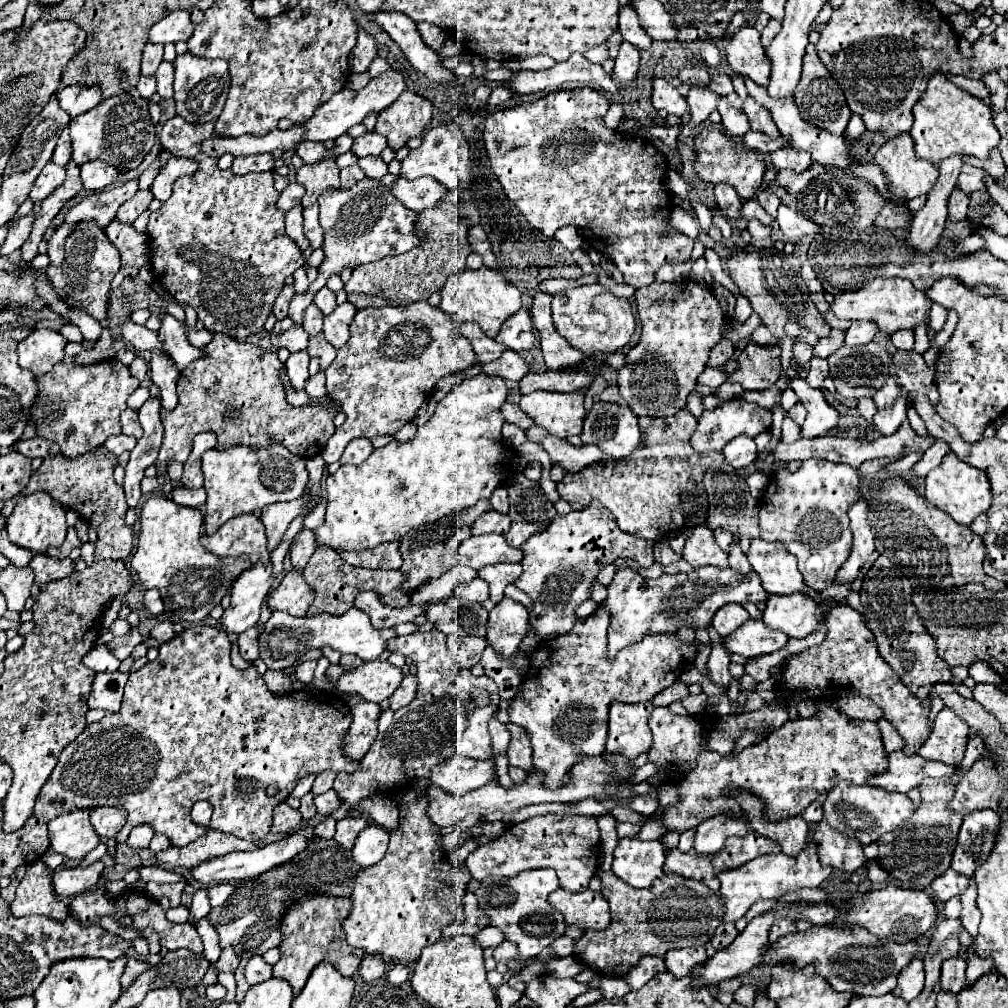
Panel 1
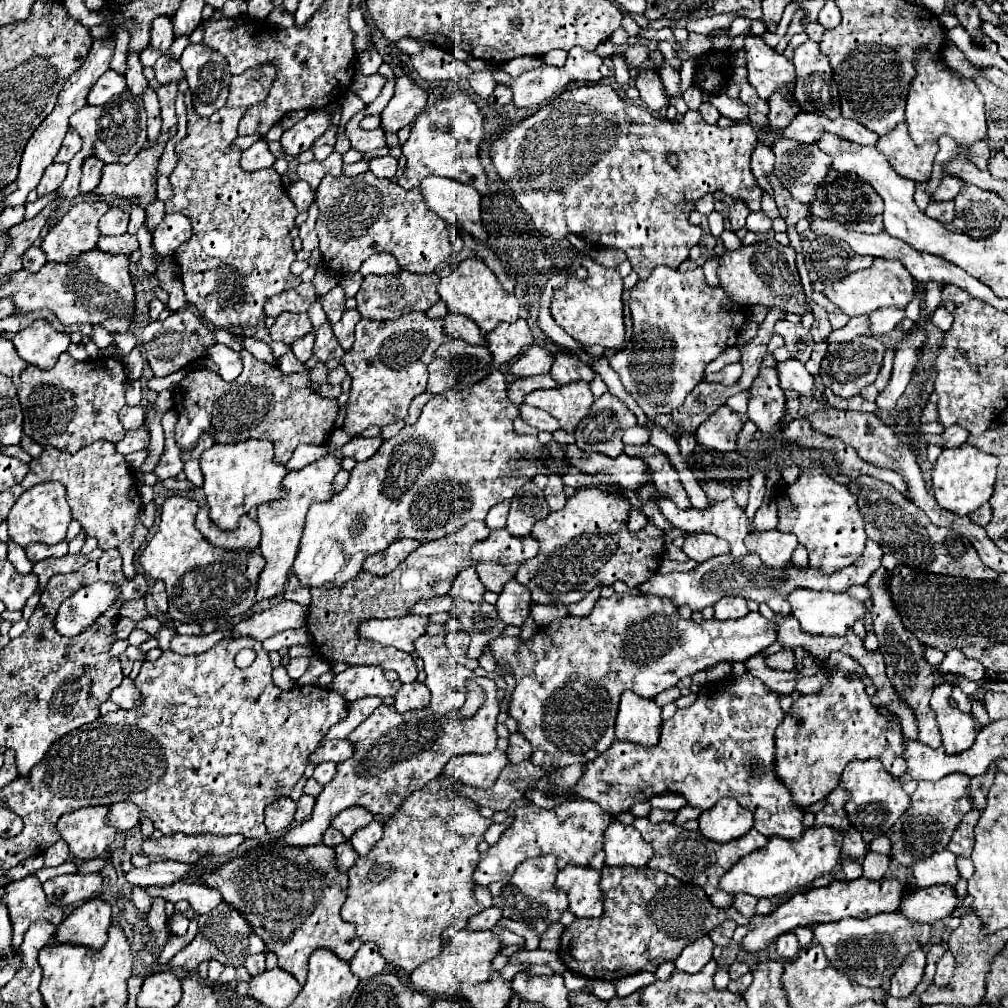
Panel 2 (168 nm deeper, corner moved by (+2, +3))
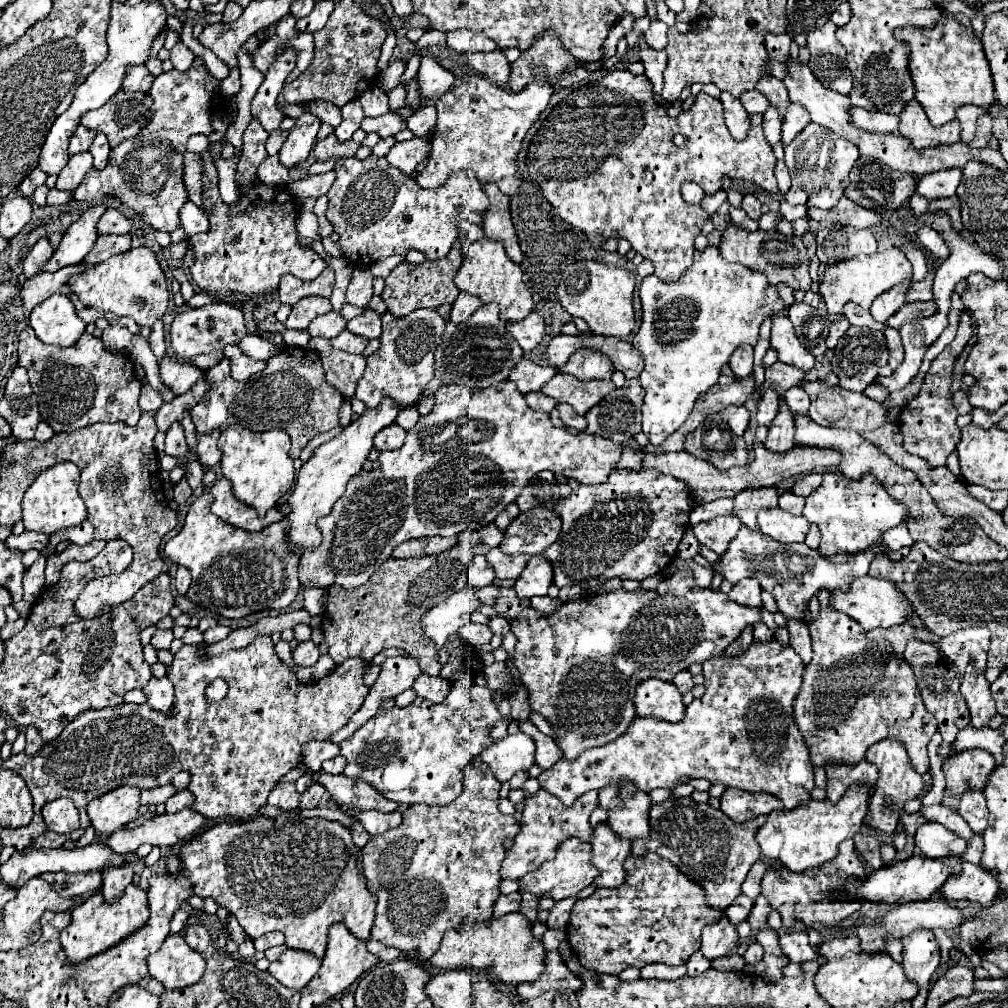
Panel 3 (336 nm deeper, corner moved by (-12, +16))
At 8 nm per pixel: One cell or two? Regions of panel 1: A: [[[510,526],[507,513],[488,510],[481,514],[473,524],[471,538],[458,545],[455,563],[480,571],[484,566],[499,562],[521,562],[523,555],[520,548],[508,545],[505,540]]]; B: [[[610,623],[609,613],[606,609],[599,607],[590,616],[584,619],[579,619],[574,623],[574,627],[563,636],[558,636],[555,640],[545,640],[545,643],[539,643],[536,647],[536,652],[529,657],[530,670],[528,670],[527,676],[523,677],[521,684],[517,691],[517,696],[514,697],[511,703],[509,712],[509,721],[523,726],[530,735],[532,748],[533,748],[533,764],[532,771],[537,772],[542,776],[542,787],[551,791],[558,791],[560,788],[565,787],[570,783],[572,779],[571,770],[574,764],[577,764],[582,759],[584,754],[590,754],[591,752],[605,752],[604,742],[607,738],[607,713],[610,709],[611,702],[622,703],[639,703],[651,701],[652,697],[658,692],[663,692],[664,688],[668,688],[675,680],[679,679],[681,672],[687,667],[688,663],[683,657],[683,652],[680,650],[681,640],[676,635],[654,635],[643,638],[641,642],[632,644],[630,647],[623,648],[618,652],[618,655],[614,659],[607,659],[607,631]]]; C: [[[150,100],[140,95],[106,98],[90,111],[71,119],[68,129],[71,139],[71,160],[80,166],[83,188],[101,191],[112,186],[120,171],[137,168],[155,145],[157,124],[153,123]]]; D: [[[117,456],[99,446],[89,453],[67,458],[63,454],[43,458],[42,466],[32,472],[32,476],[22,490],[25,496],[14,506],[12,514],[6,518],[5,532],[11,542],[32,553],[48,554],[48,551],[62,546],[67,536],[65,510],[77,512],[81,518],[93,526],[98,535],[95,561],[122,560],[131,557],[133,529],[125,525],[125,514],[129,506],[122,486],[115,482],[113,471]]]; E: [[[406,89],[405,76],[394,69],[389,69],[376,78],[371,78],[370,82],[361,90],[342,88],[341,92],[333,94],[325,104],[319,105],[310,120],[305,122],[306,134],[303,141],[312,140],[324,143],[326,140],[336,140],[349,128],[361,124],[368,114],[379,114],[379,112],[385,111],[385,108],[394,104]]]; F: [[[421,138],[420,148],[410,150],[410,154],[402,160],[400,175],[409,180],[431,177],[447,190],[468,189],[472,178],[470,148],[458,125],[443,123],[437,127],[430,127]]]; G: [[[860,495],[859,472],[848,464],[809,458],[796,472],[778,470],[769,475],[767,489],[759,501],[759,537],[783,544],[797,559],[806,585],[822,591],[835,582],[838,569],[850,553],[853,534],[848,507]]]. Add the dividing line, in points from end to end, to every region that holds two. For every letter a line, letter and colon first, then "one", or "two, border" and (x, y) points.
A: two, border (472, 535), (490, 531), (496, 531), (504, 535)
B: one
C: two, border (80, 166), (90, 159), (101, 159), (113, 165), (119, 171)
D: two, border (25, 495), (39, 490), (47, 491), (65, 509)
E: one
F: one
G: one

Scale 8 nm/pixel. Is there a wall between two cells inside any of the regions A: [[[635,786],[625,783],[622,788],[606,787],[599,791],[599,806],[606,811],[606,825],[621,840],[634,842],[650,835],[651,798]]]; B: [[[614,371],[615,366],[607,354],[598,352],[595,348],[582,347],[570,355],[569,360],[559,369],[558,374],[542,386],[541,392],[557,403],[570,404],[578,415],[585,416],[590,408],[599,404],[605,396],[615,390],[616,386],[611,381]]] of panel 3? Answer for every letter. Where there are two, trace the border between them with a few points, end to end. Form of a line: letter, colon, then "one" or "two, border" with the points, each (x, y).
A: one
B: two, border (559, 372), (570, 373), (583, 380), (610, 380)

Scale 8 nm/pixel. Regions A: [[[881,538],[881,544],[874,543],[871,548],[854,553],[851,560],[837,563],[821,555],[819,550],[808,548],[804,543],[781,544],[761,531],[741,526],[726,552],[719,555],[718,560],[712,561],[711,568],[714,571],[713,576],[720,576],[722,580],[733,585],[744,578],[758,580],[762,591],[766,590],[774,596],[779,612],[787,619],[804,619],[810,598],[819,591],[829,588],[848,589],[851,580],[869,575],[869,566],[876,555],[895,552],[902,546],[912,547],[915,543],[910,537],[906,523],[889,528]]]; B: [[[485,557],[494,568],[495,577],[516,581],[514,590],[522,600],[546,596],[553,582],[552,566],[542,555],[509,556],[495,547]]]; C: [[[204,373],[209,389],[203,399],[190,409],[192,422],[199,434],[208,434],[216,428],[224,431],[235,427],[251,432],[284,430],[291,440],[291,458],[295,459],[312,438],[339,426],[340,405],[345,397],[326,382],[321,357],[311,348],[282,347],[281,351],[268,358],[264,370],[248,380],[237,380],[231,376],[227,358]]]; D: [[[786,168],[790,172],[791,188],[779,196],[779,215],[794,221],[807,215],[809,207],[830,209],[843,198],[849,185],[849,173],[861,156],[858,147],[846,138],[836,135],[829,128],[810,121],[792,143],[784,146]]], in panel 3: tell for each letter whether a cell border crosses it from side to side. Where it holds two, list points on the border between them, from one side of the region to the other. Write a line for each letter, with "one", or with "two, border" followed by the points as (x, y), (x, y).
A: one
B: two, border (531, 557), (525, 563), (516, 580)
C: one
D: two, border (779, 200), (784, 200), (791, 204), (805, 204), (808, 207)

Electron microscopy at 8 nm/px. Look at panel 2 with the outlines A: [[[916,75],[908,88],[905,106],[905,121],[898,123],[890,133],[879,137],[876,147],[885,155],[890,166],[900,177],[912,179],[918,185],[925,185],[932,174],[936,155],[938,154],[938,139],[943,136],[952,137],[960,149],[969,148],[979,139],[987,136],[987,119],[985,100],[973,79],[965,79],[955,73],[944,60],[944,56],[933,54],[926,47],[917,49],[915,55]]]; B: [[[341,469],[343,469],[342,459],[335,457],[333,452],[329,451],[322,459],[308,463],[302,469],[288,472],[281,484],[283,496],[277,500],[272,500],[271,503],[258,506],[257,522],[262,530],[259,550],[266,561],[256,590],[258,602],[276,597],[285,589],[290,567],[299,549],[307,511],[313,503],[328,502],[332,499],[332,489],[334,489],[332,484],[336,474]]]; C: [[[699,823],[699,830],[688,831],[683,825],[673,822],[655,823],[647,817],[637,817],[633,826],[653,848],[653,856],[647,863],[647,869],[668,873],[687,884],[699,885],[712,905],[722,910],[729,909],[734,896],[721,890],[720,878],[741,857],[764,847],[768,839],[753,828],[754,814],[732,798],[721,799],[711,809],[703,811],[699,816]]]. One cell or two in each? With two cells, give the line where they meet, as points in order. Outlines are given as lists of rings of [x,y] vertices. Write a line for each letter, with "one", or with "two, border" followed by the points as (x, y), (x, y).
A: two, border (905, 120), (908, 134), (917, 145), (930, 140), (936, 142)
B: one
C: two, border (753, 828), (750, 828), (741, 836), (725, 842), (718, 842), (704, 837), (699, 829)

